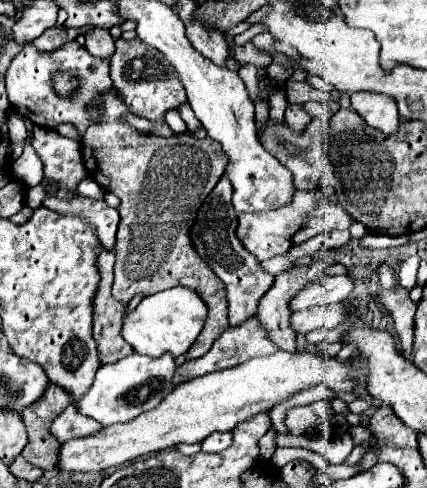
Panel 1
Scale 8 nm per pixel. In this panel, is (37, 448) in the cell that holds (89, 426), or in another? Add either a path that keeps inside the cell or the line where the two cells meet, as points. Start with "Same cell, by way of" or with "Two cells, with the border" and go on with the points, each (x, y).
Two cells, with the border (61, 442), (52, 437), (49, 428), (52, 421), (55, 421), (66, 410), (68, 405), (74, 403)

